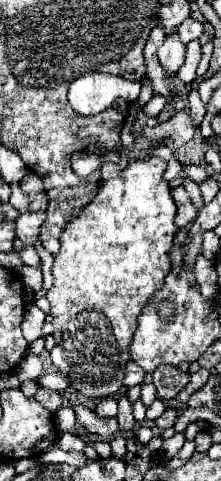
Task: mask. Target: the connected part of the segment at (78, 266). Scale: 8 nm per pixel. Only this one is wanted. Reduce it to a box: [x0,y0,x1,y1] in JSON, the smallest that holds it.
[47,157,177,397]

